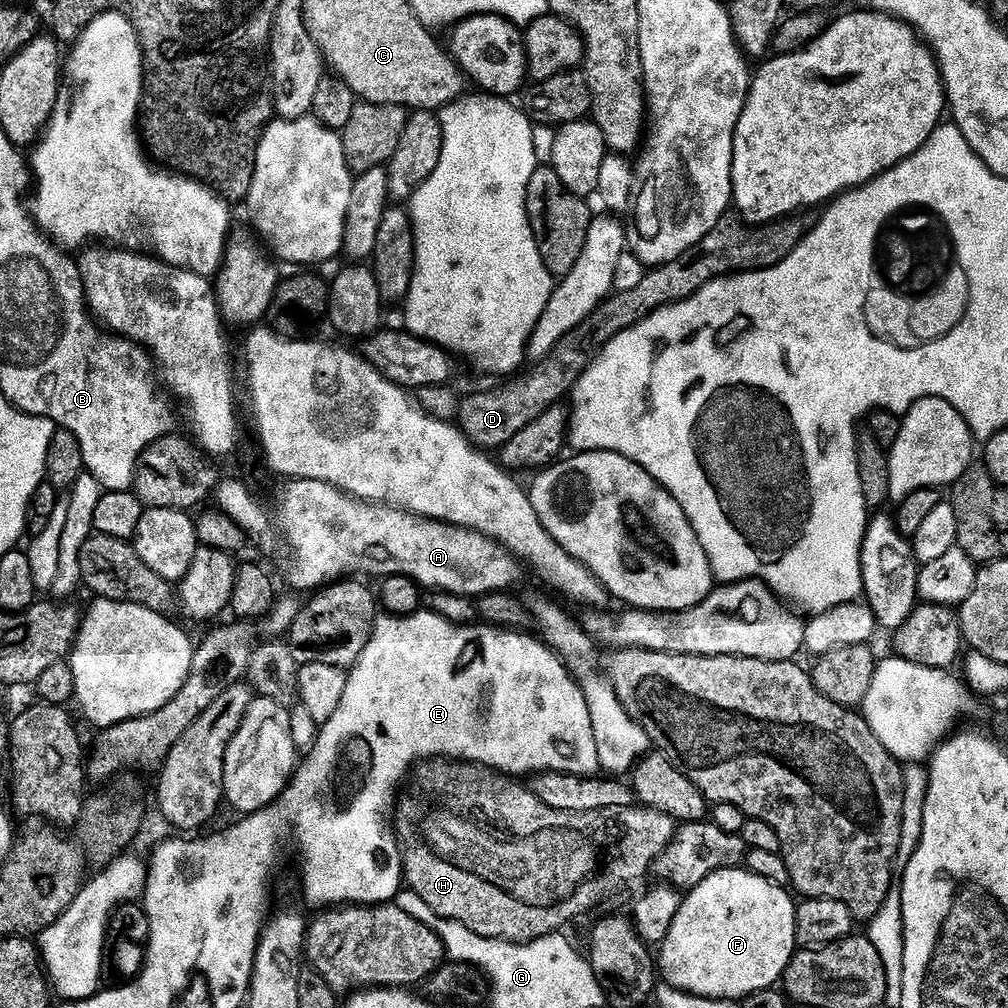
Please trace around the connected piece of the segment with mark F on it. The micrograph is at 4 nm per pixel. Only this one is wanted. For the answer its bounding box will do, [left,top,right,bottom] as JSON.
[658,867,798,1002]

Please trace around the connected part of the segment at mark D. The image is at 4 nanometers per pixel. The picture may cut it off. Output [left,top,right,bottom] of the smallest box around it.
[458,214,814,450]

